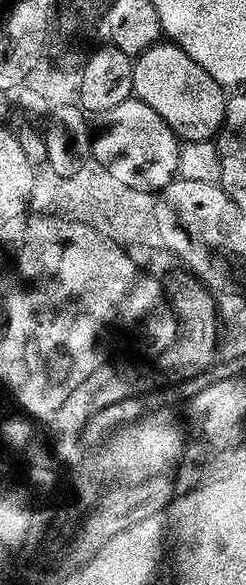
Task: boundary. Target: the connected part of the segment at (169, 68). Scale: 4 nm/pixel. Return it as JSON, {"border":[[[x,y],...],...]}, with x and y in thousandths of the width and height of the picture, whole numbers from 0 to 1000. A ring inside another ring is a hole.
{"border":[[[646,74],[541,99],[541,164],[602,176],[667,210],[703,224],[728,243],[870,241],[902,222],[919,195],[923,154],[797,101],[764,96],[728,77]]]}

